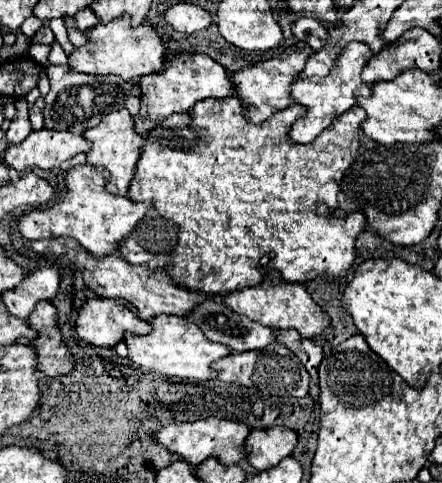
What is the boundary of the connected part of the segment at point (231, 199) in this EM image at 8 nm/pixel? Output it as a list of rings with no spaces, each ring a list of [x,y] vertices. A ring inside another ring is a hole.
[[[236,96],[222,98],[222,100],[208,98],[208,100],[202,100],[202,102],[196,102],[188,112],[180,112],[180,114],[168,116],[168,120],[162,120],[160,126],[156,126],[152,132],[146,134],[144,152],[140,154],[140,164],[136,164],[136,176],[132,178],[132,184],[128,188],[128,198],[136,200],[136,202],[150,200],[152,202],[152,210],[148,210],[144,220],[140,220],[140,224],[134,228],[134,236],[128,236],[128,240],[124,244],[120,244],[120,248],[118,248],[120,256],[126,262],[132,262],[132,264],[144,264],[146,262],[146,264],[150,264],[152,270],[156,266],[164,268],[168,272],[170,280],[174,280],[174,284],[180,286],[180,288],[194,290],[194,292],[206,292],[206,294],[220,294],[220,296],[226,296],[228,292],[260,284],[262,282],[262,274],[256,270],[256,266],[258,266],[258,260],[264,254],[270,254],[270,252],[274,254],[272,268],[280,272],[280,278],[284,282],[306,282],[306,280],[312,280],[316,276],[344,276],[348,272],[348,268],[352,266],[352,262],[354,262],[354,240],[364,230],[364,216],[360,212],[352,212],[348,218],[334,218],[328,212],[328,204],[336,206],[336,196],[338,196],[338,190],[340,190],[342,174],[348,170],[348,166],[358,156],[358,148],[360,148],[358,134],[360,134],[360,124],[364,120],[364,110],[360,106],[350,108],[348,112],[338,116],[310,144],[296,144],[296,142],[288,140],[288,128],[290,130],[294,120],[304,114],[304,108],[300,104],[292,104],[286,110],[276,112],[270,120],[262,124],[248,122],[242,112],[244,112],[242,102]]]

